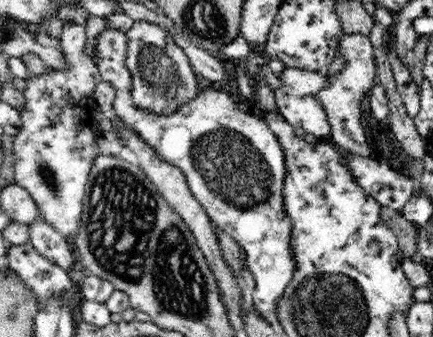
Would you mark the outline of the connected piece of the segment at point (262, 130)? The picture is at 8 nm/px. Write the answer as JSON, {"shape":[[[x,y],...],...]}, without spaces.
{"shape":[[[106,29],[96,39],[94,54],[97,50],[99,61],[93,67],[98,68],[100,78],[115,88],[116,94],[113,109],[115,122],[121,122],[129,128],[137,138],[150,146],[158,158],[178,167],[184,174],[194,198],[204,207],[206,214],[220,231],[230,235],[241,247],[245,255],[245,266],[254,275],[255,287],[248,294],[255,312],[266,321],[275,315],[275,302],[286,290],[287,282],[291,280],[295,264],[289,250],[290,218],[282,204],[282,186],[286,177],[286,167],[283,166],[283,150],[279,146],[278,137],[262,118],[243,110],[234,97],[224,90],[216,91],[207,82],[197,90],[190,101],[180,104],[176,112],[168,114],[154,113],[133,104],[130,91],[133,86],[133,75],[124,64],[128,39],[124,31]]]}

